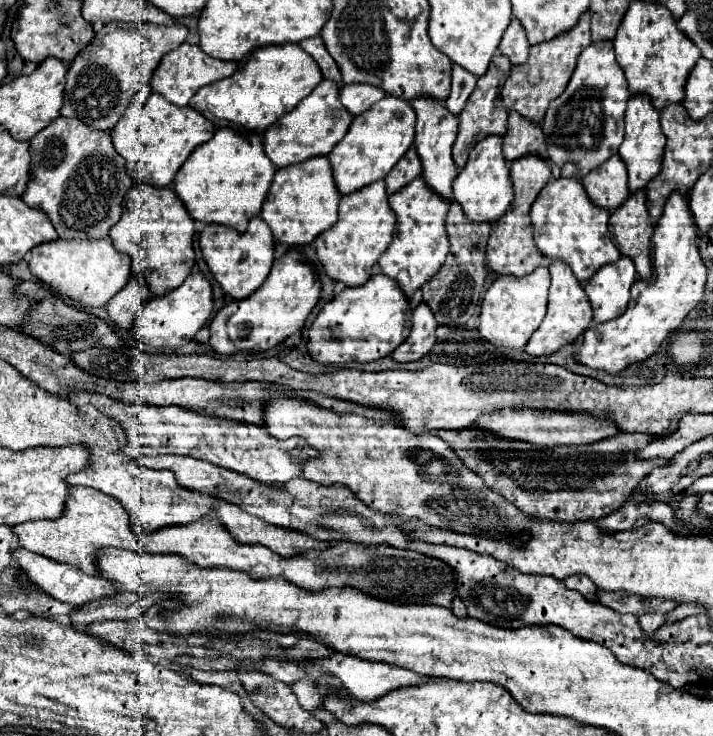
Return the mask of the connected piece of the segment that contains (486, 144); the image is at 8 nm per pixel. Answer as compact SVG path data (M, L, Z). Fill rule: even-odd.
M489 135L479 141L471 153L467 165L459 171L457 179L453 181L453 197L463 205L465 215L471 221L497 221L509 209L513 201L513 181L509 173L509 161L505 159L503 151L503 137Z

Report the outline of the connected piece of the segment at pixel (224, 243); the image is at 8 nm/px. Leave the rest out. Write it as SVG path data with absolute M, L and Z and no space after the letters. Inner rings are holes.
M257 215L249 221L245 233L237 233L237 229L229 229L225 225L209 223L199 235L199 247L221 289L233 299L245 299L245 295L251 295L267 279L273 265L275 239L269 225Z

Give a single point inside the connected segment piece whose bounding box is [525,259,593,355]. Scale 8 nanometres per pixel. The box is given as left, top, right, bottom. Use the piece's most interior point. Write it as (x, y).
(569, 312)

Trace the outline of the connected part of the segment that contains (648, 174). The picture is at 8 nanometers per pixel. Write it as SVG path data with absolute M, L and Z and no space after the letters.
M631 95L625 111L625 141L619 147L619 155L627 165L629 189L645 189L649 179L653 179L661 169L661 153L665 149L665 135L659 125L659 111L647 95Z

